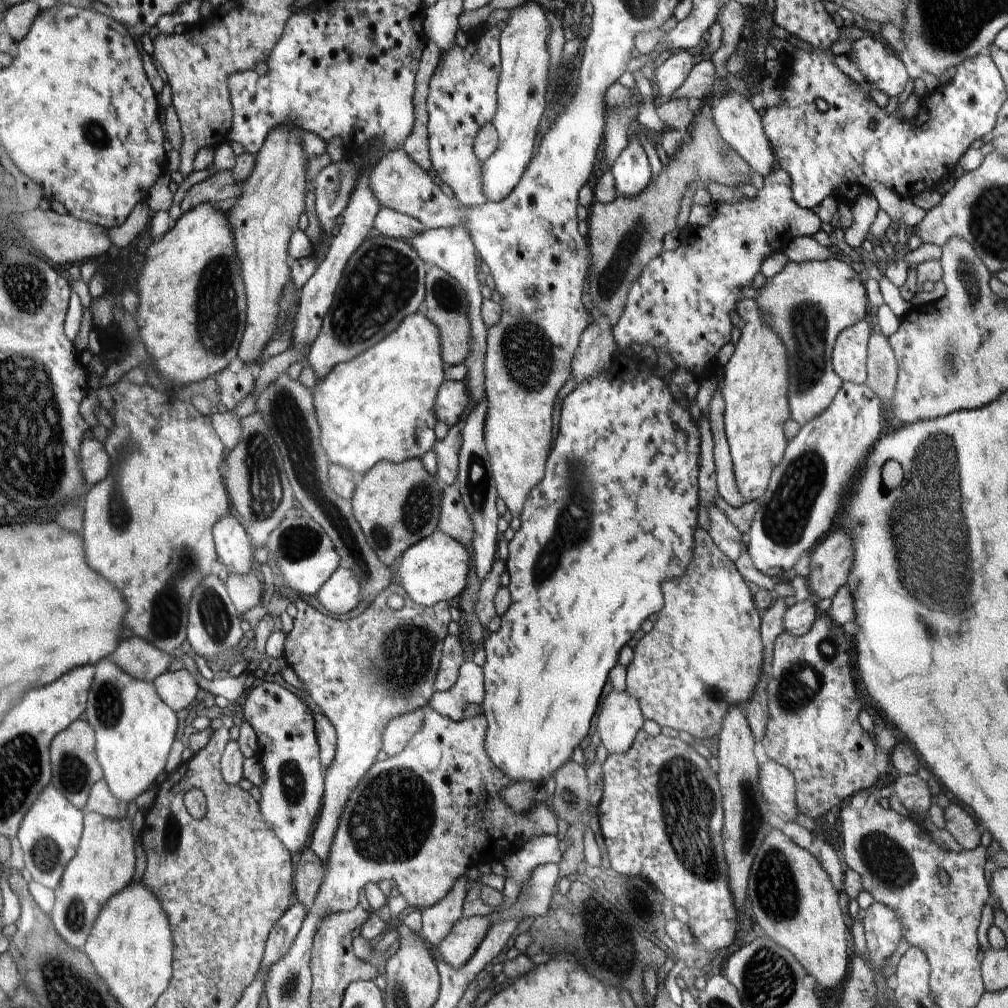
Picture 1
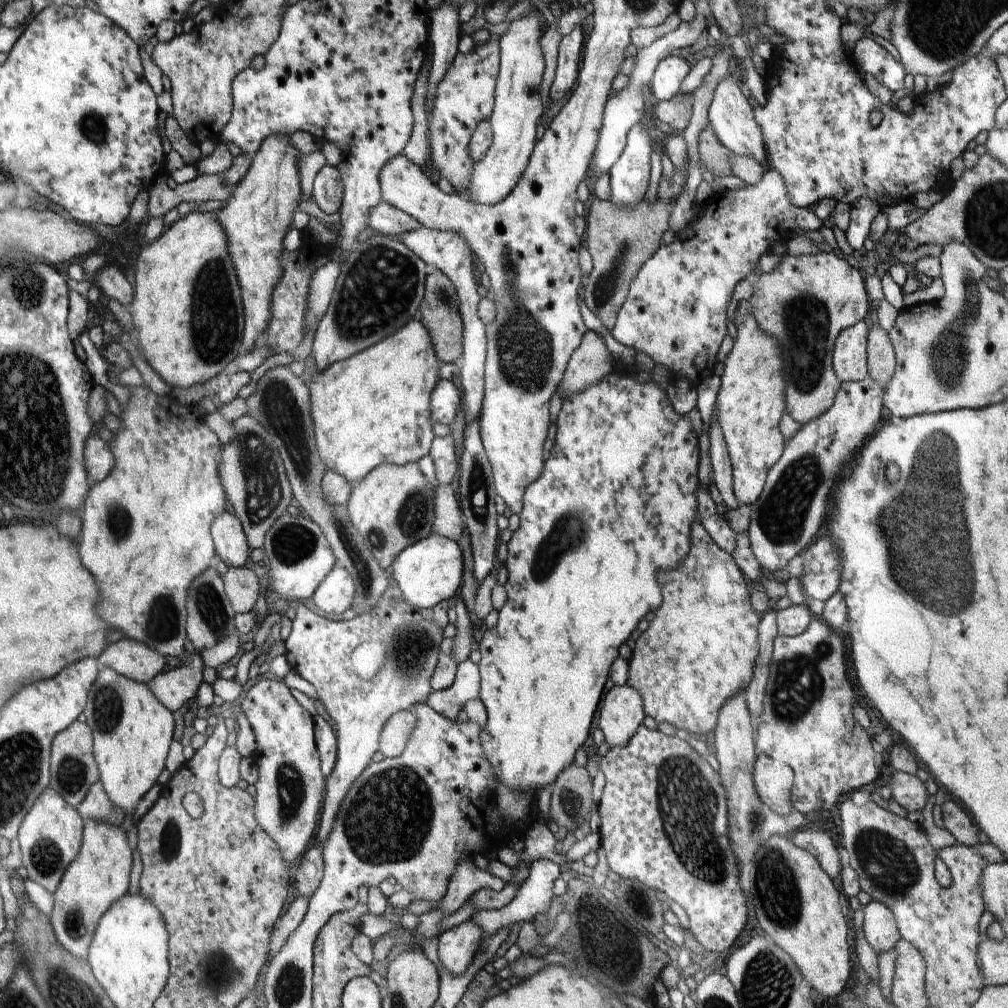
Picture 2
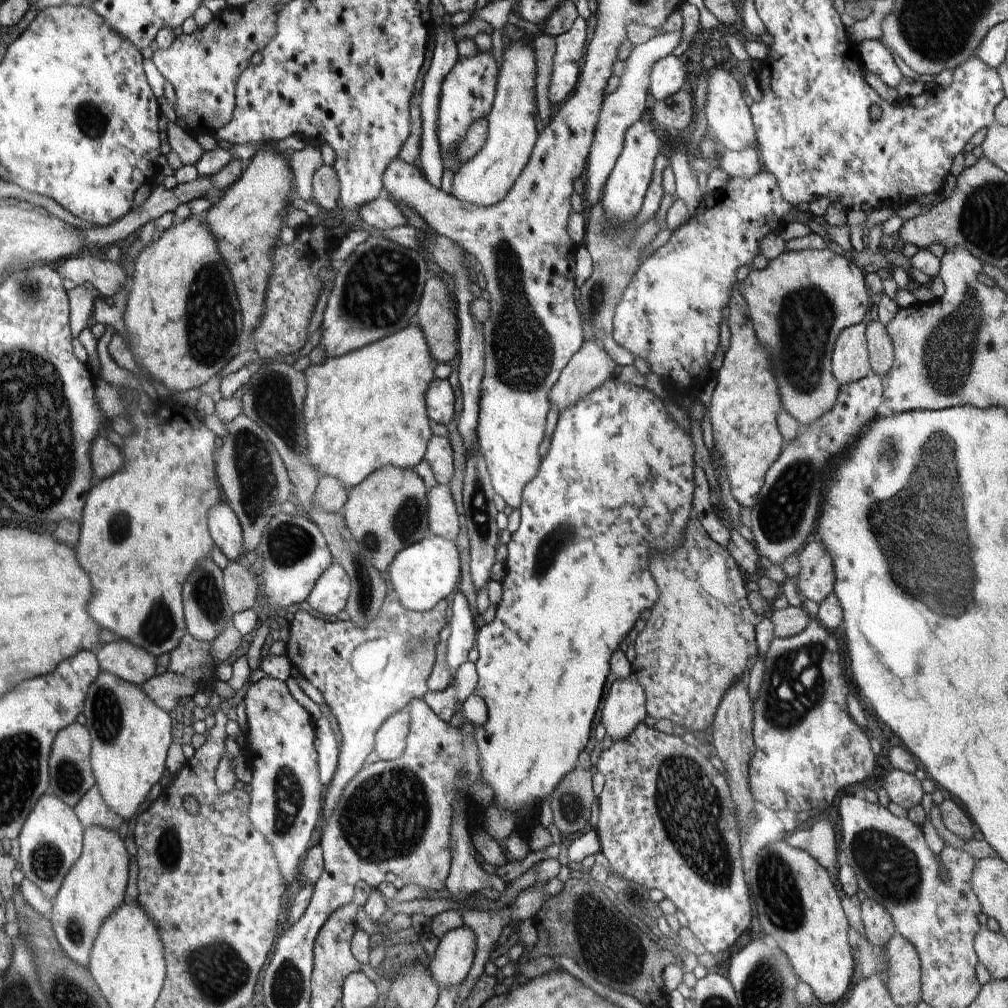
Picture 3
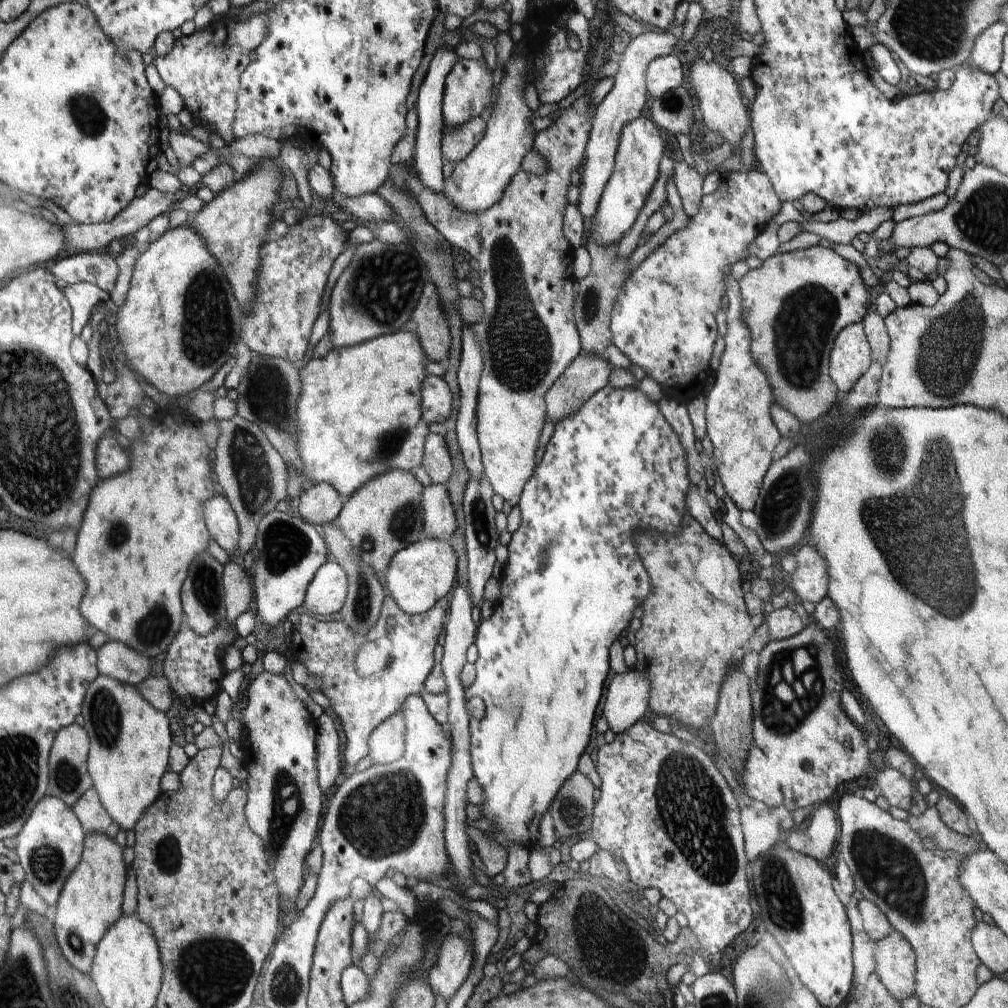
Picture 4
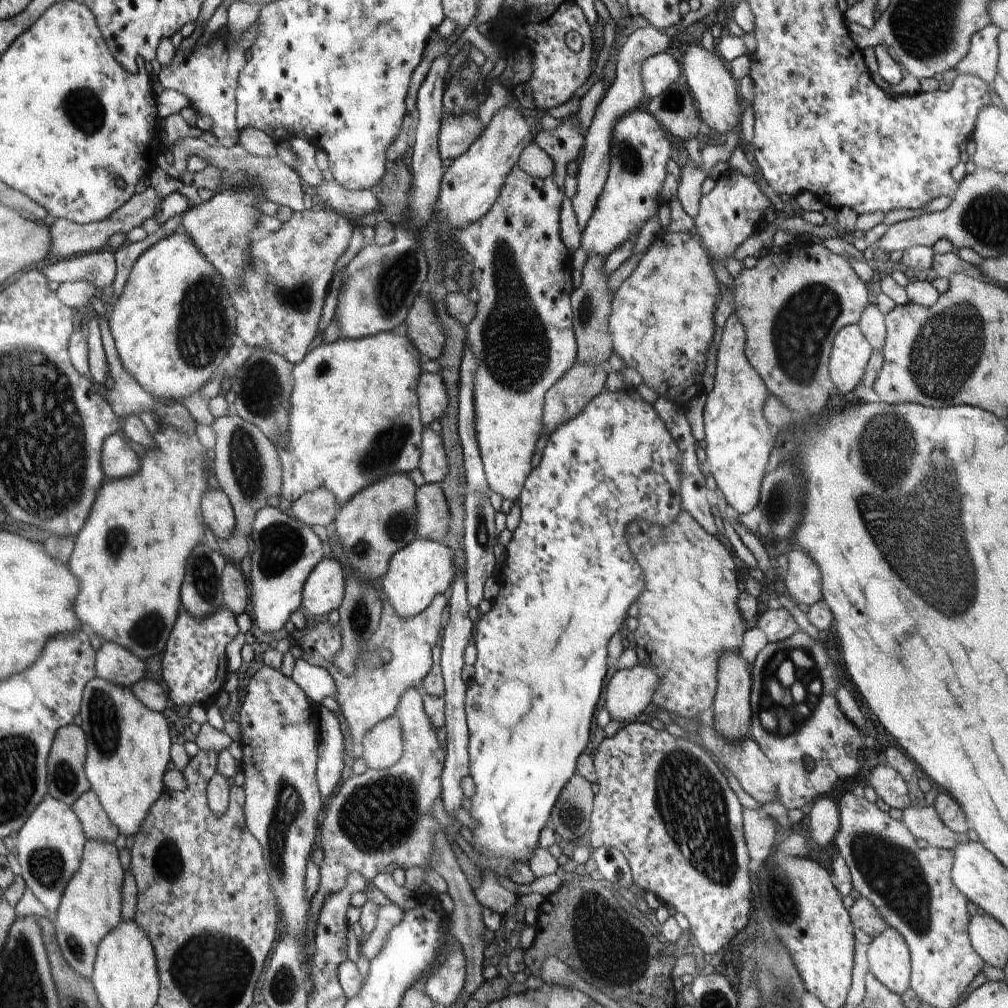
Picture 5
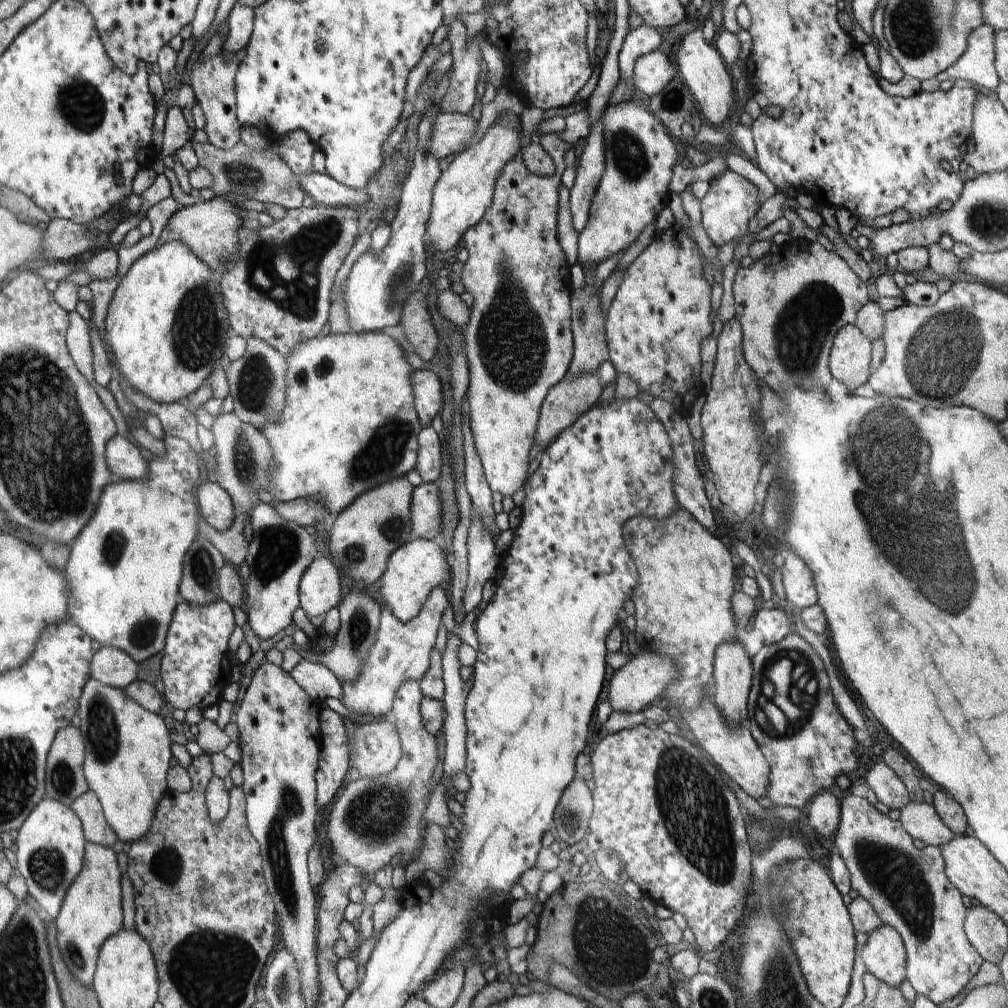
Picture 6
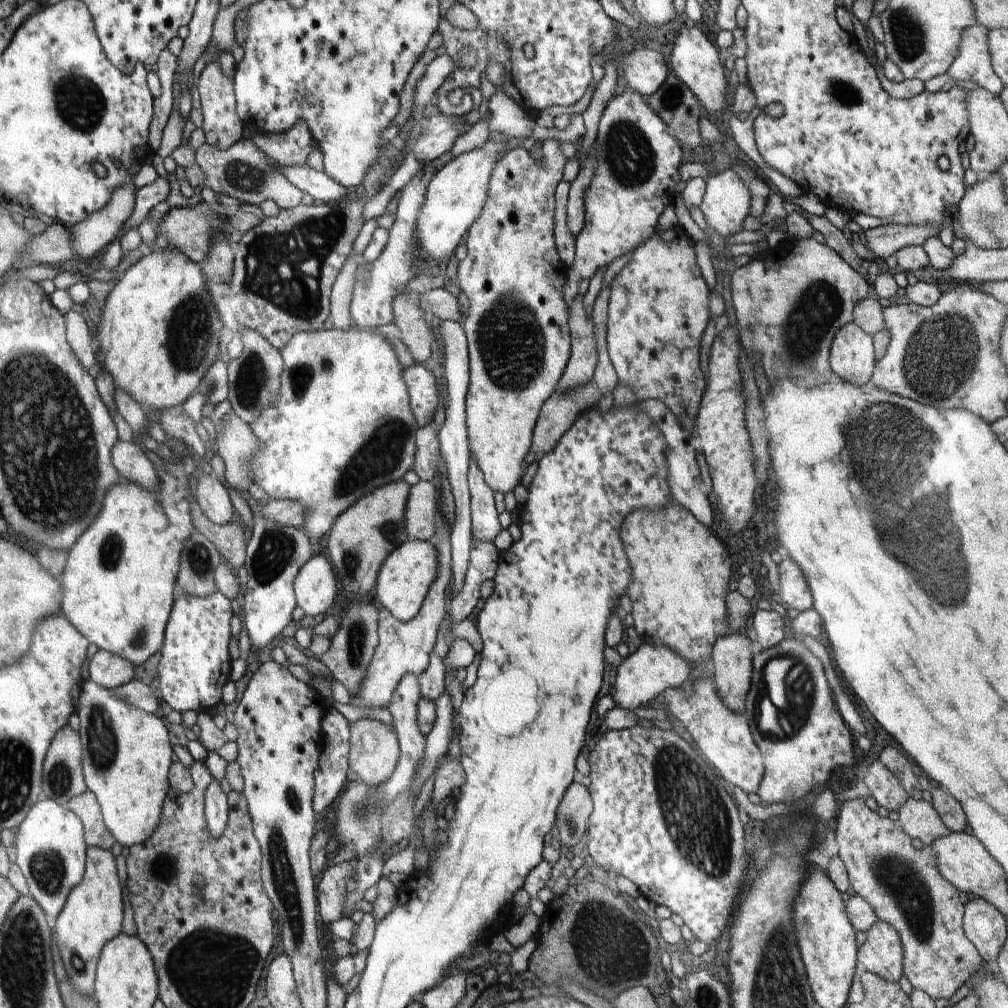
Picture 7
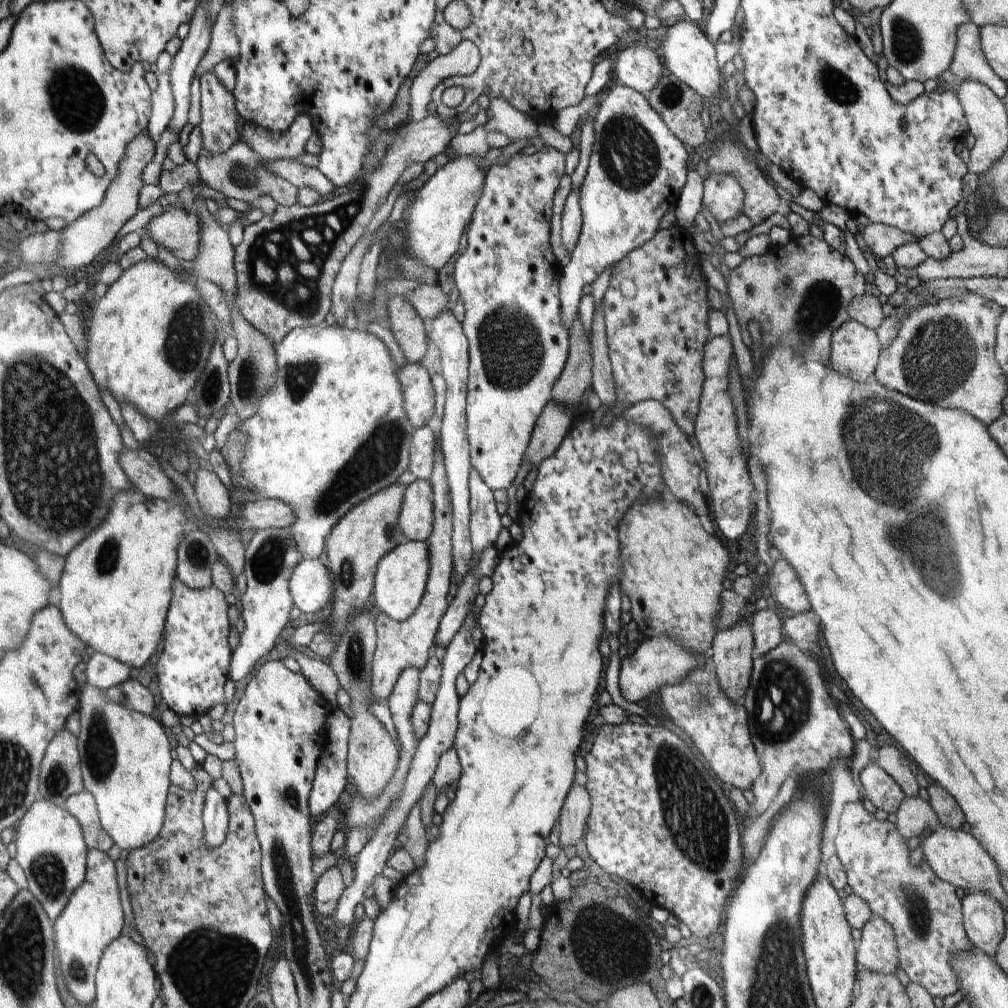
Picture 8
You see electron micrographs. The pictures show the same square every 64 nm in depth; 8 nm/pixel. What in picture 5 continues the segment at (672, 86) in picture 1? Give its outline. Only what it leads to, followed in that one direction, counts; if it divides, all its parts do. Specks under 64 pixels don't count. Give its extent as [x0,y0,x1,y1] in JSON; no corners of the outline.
[640,53,682,98]

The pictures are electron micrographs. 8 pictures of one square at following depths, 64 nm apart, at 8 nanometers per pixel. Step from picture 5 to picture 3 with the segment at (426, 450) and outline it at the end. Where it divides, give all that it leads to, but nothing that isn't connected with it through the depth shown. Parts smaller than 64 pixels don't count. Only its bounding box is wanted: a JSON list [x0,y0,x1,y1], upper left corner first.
[424,379,456,485]

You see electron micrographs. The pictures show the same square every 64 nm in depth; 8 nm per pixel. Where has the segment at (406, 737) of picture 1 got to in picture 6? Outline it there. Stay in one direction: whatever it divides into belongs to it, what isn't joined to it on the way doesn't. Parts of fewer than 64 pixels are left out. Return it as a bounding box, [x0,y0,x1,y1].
[352,720,402,778]

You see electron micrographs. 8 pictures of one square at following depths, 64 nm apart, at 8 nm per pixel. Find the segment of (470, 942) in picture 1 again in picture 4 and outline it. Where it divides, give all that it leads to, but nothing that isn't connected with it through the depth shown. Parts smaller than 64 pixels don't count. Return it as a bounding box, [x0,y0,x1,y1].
[427,931,473,1001]

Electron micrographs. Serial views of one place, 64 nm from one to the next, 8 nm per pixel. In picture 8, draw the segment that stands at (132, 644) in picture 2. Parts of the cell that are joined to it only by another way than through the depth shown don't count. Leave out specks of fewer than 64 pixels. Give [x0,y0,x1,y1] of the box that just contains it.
[86,652,131,690]

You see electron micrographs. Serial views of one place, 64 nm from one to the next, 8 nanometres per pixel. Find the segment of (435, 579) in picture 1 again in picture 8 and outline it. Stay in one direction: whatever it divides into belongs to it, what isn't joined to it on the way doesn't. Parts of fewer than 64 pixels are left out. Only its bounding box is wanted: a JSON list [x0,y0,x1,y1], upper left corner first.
[372,541,430,622]

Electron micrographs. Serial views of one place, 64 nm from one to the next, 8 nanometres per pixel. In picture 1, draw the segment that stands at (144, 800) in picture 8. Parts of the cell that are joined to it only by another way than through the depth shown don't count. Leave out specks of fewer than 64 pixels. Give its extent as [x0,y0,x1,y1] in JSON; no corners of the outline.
[85,657,176,804]

